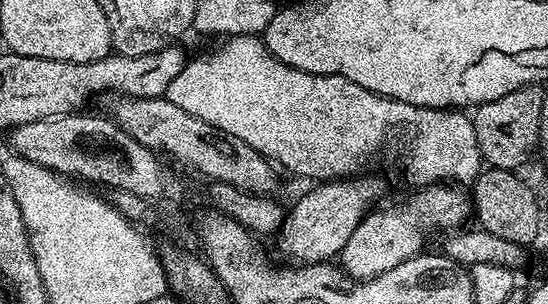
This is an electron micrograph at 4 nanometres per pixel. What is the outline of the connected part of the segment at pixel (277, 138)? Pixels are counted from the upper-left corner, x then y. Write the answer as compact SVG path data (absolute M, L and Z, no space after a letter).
M258 35L234 36L222 44L217 52L190 59L171 82L165 98L193 117L199 117L225 133L234 134L235 138L247 142L278 165L281 163L301 176L310 176L313 182L328 182L356 177L368 160L379 157L387 149L391 155L397 156L405 170L406 182L414 184L412 187L417 190L442 182L465 186L483 171L475 126L460 109L412 106L399 99L375 95L343 75L307 74L306 71L295 70L270 54Z

